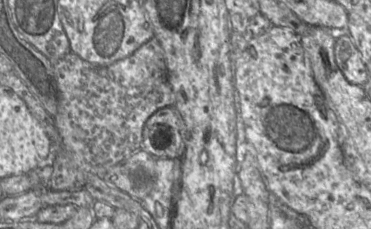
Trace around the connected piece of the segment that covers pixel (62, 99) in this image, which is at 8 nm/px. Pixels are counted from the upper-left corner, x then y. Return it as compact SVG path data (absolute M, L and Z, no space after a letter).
M155 37L130 56L109 66L91 64L72 52L52 64L59 90L54 123L61 137L62 148L50 161L53 167L50 189L77 191L84 188L89 175L103 178L110 168L142 149L146 121L158 110L173 106L173 91L168 81L164 52Z

